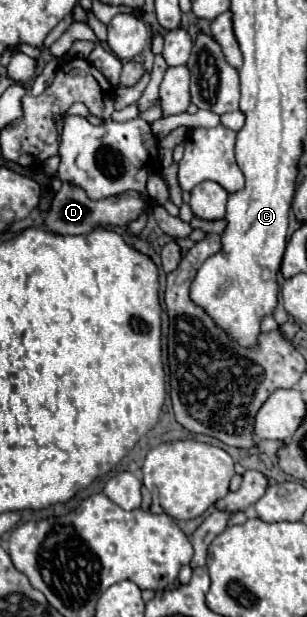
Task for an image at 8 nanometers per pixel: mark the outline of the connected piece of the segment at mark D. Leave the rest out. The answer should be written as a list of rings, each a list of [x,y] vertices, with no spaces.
[[[64,183],[52,201],[52,207],[50,207],[48,219],[46,219],[46,227],[48,227],[48,231],[56,231],[60,235],[80,235],[80,233],[92,231],[96,225],[126,225],[126,223],[138,219],[142,213],[146,213],[152,207],[154,207],[154,199],[144,199],[138,191],[124,191],[122,195],[94,201],[86,195],[86,191],[82,187]]]

